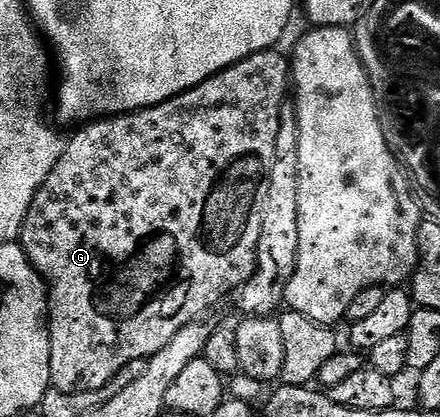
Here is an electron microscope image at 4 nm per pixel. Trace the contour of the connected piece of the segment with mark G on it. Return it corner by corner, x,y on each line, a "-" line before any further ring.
276,48
263,49
258,53
252,53
249,57
237,61
233,65
216,73
214,77
209,77
203,83
199,83
194,89
185,89
179,95
175,95
171,99
167,99
158,105
152,105
146,109
136,109
134,113
118,113
116,115
105,115
100,119
90,120
88,123
82,124
81,129
72,138
68,138
63,155
59,159
59,163
55,163
55,167
51,171
51,175
47,175
47,179
39,187
39,191
35,195
35,199
31,203
31,207
25,216
25,222
21,228
21,236
19,244
29,257
29,262
33,264
34,269
45,278
45,283
49,291
49,342
51,343
51,375
49,376
52,388
62,389
68,393
92,393
94,391
104,390
104,385
112,379
116,373
121,373
128,367
132,361
138,363
144,362
146,359
153,357
158,351
164,349
167,343
171,341
182,329
184,325
190,325
192,321
204,318
204,313
208,309
213,309
229,292
240,290
241,286
248,281
249,276
255,271
257,266
257,248
259,247
259,227
263,223
263,203
265,202
265,188
269,182
271,175
271,163
275,159
275,139
279,135
279,123
281,122
281,109
287,104
287,97
291,89
291,61
288,56
285,57
281,53
277,53

